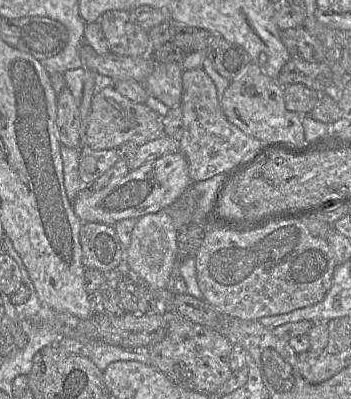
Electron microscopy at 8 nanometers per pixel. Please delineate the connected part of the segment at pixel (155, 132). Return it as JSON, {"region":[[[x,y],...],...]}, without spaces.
{"region":[[[104,82],[92,98],[91,112],[85,133],[85,144],[93,150],[106,150],[118,148],[125,142],[134,142],[138,146],[155,140],[164,135],[163,117],[145,104],[130,101],[121,95],[112,82]]]}

